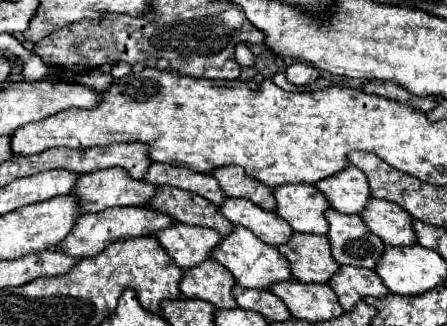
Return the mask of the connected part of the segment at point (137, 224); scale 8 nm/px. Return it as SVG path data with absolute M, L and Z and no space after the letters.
M140 206L140 208L114 208L114 210L106 210L102 214L82 214L82 218L76 220L74 228L70 230L70 234L56 244L56 248L68 256L74 258L88 258L94 254L100 254L106 246L110 246L116 240L126 240L126 238L134 238L134 236L152 236L158 230L168 228L170 224L174 224L174 220L158 210Z

